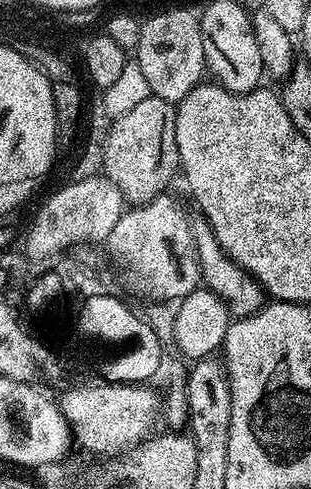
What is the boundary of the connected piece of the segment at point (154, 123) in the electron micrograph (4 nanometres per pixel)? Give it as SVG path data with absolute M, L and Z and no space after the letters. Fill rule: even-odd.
M152 95L145 98L145 102L141 102L134 110L128 110L125 114L112 119L111 129L103 147L102 175L115 183L128 205L147 204L153 198L164 195L170 189L167 187L170 186L171 179L180 171L175 133L175 109L176 105Z

